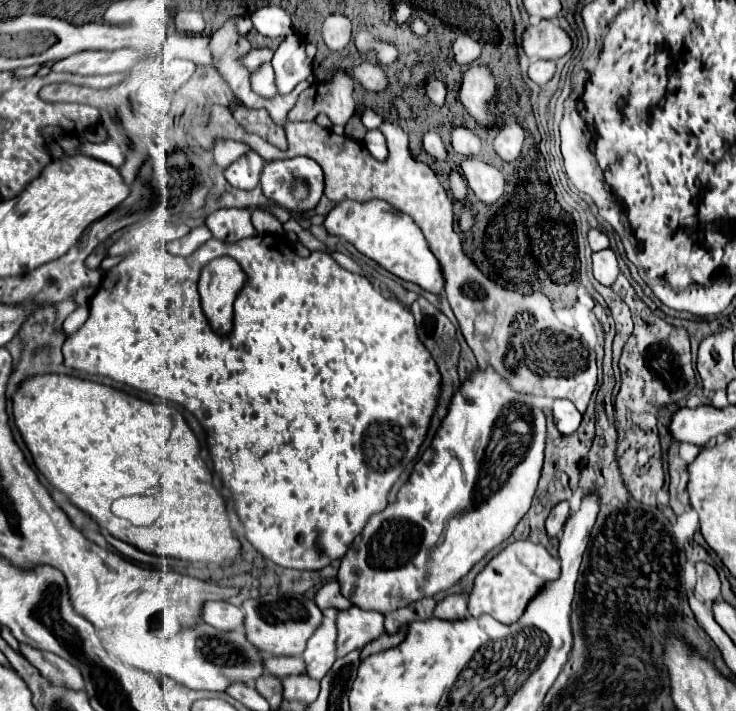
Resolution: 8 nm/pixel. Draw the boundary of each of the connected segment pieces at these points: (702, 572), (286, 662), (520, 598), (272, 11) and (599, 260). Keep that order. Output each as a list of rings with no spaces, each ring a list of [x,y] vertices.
[[[696,562],[696,596],[706,602],[712,604],[716,600],[720,600],[720,578],[718,572],[708,564],[708,562]]]
[[[268,656],[266,660],[268,672],[284,678],[290,674],[306,674],[306,664],[300,656]]]
[[[528,540],[514,542],[506,546],[498,556],[494,556],[488,566],[476,576],[472,594],[468,598],[468,614],[482,616],[490,614],[502,624],[512,624],[520,620],[528,602],[544,588],[546,582],[560,576],[560,562],[544,546],[532,544]]]
[[[266,6],[256,10],[250,16],[254,30],[258,30],[262,36],[270,36],[270,38],[278,38],[278,36],[286,36],[288,30],[292,32],[292,20],[290,14],[280,10],[278,6]]]
[[[614,250],[594,252],[592,260],[594,260],[594,278],[604,286],[612,286],[620,274],[620,266]]]

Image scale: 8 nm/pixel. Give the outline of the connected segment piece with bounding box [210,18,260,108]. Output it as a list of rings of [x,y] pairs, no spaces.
[[[234,18],[226,20],[226,24],[210,36],[210,52],[214,56],[214,66],[220,76],[234,90],[236,98],[250,108],[260,108],[260,96],[250,92],[250,70],[240,62],[242,56],[250,54],[250,42],[240,36],[234,28]]]

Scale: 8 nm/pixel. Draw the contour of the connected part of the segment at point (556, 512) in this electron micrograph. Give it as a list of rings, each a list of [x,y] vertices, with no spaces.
[[[560,502],[552,508],[548,520],[546,520],[546,530],[550,536],[560,536],[562,528],[564,528],[564,522],[568,518],[568,512],[570,512],[570,504],[568,502]]]

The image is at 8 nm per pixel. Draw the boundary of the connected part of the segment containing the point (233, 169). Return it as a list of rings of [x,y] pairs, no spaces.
[[[248,152],[244,156],[240,156],[236,162],[232,162],[224,176],[226,180],[234,186],[234,188],[242,188],[242,190],[252,190],[258,186],[260,182],[260,172],[262,172],[264,160],[256,154],[256,152]]]

